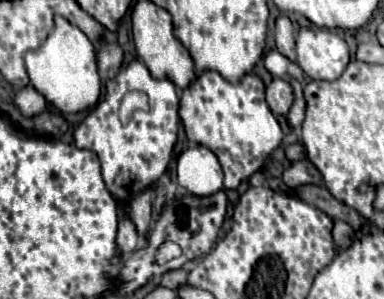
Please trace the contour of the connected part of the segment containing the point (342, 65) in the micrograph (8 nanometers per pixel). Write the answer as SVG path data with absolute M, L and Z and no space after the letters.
M300 28L296 38L298 66L312 80L340 78L350 62L350 46L336 32L322 28Z

